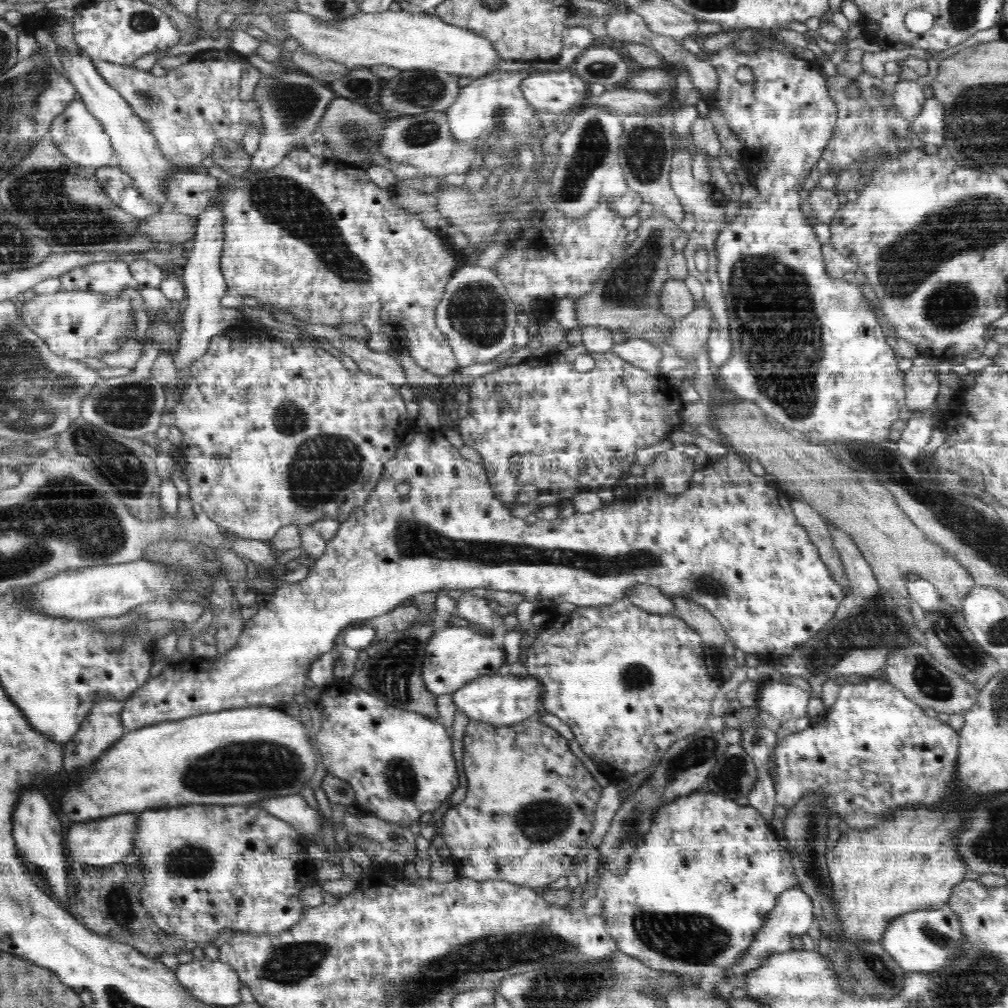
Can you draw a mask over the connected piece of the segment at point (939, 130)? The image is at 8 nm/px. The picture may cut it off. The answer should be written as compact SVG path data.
M935 96L926 99L922 112L911 122L913 132L926 144L942 146L946 130L944 116L946 116L944 106Z

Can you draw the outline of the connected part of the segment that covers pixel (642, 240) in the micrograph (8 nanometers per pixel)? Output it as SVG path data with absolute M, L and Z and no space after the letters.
M653 212L653 215L640 222L637 237L628 246L624 256L613 259L600 274L598 282L575 304L578 328L586 326L603 327L612 332L621 330L626 338L643 338L666 353L671 353L665 342L674 330L674 321L660 310L660 291L664 283L670 279L668 263L674 256L673 240L682 231L667 216Z

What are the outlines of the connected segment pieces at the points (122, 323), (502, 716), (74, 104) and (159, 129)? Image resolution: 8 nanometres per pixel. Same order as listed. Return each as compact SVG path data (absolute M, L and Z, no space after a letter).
M58 290L54 294L35 294L32 299L19 302L19 315L24 325L35 332L56 356L75 361L118 351L126 340L126 334L134 333L136 329L129 299L122 294L110 298L85 290Z
M505 670L494 676L478 677L451 693L455 707L469 720L481 720L496 726L510 726L542 712L540 683L529 675L510 675Z
M74 99L66 106L66 110L51 123L48 134L64 156L81 167L97 169L114 163L115 152L110 137L105 133L102 124L87 110L85 102L81 99Z
M230 58L188 62L160 78L138 70L133 65L93 62L108 85L118 91L133 112L148 125L160 145L162 155L178 168L201 165L206 156L211 156L214 145L222 138L241 142L249 125L254 125L260 135L265 131L256 94L249 101L240 99L240 82L247 68L243 62L232 62Z

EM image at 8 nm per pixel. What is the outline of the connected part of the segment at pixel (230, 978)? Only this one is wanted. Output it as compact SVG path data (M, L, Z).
M202 958L180 962L175 973L184 988L205 1004L237 1006L242 1003L240 977L228 964Z

